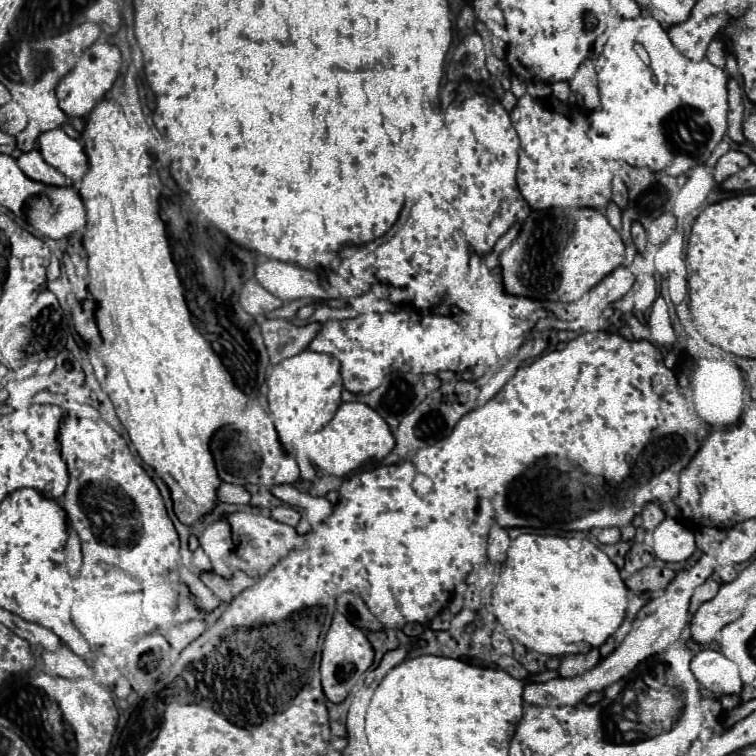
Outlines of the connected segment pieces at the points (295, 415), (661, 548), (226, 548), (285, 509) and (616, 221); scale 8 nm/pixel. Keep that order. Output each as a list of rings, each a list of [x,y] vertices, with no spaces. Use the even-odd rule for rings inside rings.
[[[303,349],[301,353],[287,357],[285,361],[273,365],[271,375],[267,377],[267,385],[269,409],[275,417],[275,429],[287,449],[291,449],[289,441],[295,437],[319,431],[323,425],[327,425],[341,405],[343,381],[339,373],[339,361],[327,353]]]
[[[665,517],[653,529],[653,551],[661,561],[685,561],[695,551],[695,535],[679,521]]]
[[[221,519],[221,521],[207,525],[199,537],[199,543],[201,543],[203,551],[209,555],[215,573],[219,573],[223,577],[231,577],[231,569],[225,563],[225,555],[231,551],[229,523],[225,523],[225,519]]]
[[[281,505],[281,507],[275,507],[275,509],[271,511],[271,517],[277,519],[277,521],[281,521],[281,523],[287,523],[287,525],[295,527],[295,525],[299,523],[299,519],[301,519],[301,513],[295,511],[295,509],[289,507],[289,505]]]
[[[613,201],[605,207],[605,215],[607,215],[609,223],[611,223],[617,231],[621,231],[621,209],[619,209]]]

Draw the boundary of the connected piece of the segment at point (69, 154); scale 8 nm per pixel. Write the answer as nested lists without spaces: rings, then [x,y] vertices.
[[[61,127],[41,133],[37,151],[43,155],[43,159],[59,169],[67,179],[71,179],[75,185],[83,179],[87,173],[87,155],[81,141],[71,139]]]

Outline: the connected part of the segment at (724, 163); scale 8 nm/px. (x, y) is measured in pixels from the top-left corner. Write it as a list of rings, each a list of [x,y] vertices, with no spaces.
[[[727,151],[717,161],[717,165],[713,169],[713,177],[715,177],[717,183],[721,183],[723,179],[727,179],[727,177],[735,175],[737,171],[741,171],[743,167],[747,167],[749,163],[751,163],[751,159],[745,153],[741,153],[741,151]]]

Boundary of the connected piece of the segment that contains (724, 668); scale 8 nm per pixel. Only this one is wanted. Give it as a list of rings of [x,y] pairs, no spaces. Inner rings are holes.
[[[703,649],[695,653],[695,657],[691,659],[691,671],[697,681],[715,695],[739,693],[743,687],[737,665],[715,649]]]

